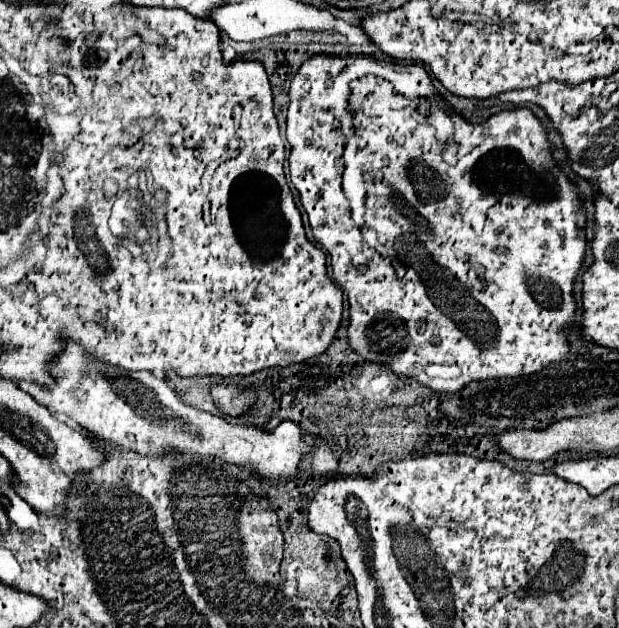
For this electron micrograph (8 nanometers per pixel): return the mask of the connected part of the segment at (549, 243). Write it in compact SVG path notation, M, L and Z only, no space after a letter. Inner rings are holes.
M326 54L313 55L304 64L304 68L298 70L298 74L296 74L296 78L290 86L290 108L288 108L287 113L286 137L292 150L290 150L288 162L290 162L290 178L292 178L292 184L300 192L300 202L302 202L306 214L308 214L312 234L314 234L316 242L322 244L322 248L330 254L334 282L338 282L338 286L346 292L348 302L350 302L350 326L348 326L348 344L350 344L350 348L356 354L360 354L364 360L386 364L392 372L416 378L418 382L426 384L428 388L436 392L456 393L472 380L528 376L528 374L534 374L534 372L542 370L546 364L560 362L568 356L570 348L566 344L566 332L572 328L572 322L574 322L572 284L574 284L574 276L578 274L578 270L582 266L584 250L586 250L586 238L576 238L576 226L584 228L586 218L584 218L582 202L578 200L578 192L570 184L570 180L564 174L542 174L542 172L554 172L554 164L550 160L550 146L548 146L548 140L546 140L546 130L544 130L542 122L528 108L516 108L516 110L504 110L502 112L502 132L496 130L496 142L494 142L492 132L488 132L490 134L490 138L488 138L490 144L486 144L486 138L484 138L482 144L476 142L480 138L480 132L470 134L470 136L468 136L468 132L460 132L460 136L456 136L458 138L456 140L458 142L458 152L457 148L446 148L442 160L440 144L450 145L450 141L453 141L453 115L449 113L448 109L439 108L435 103L430 106L430 102L426 98L436 98L436 92L429 74L421 64L414 63L411 66L393 61L379 62L373 56L352 55L351 57L341 58ZM396 258L402 260L402 264L406 266L406 276L402 280L396 278L396 270L392 266L392 260L396 260Z

